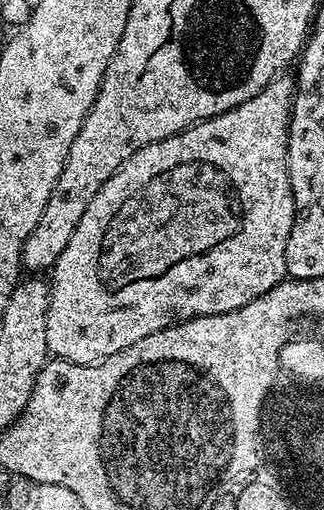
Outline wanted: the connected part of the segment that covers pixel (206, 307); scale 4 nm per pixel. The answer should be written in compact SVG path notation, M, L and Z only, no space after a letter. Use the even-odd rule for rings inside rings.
M278 76L263 88L251 100L231 108L214 118L208 118L180 130L175 136L167 136L155 144L147 144L147 148L139 148L123 165L95 192L91 204L87 204L87 212L79 220L75 232L71 232L71 240L67 240L67 248L59 252L55 260L49 284L49 303L47 304L47 348L53 358L61 358L65 362L74 362L91 366L102 362L107 356L115 356L115 352L123 352L123 348L131 348L143 336L151 336L174 322L185 322L189 318L211 316L231 312L235 308L243 308L251 300L263 296L275 284L286 277L285 253L287 252L287 236L293 227L293 193L289 183L287 168L287 144L289 143L289 114L293 111L293 92L295 82L292 77ZM269 206L277 206L277 218L273 218L273 210ZM257 246L273 246L269 254L273 258L265 258L265 262L257 262ZM189 286L197 286L197 294L185 294Z

